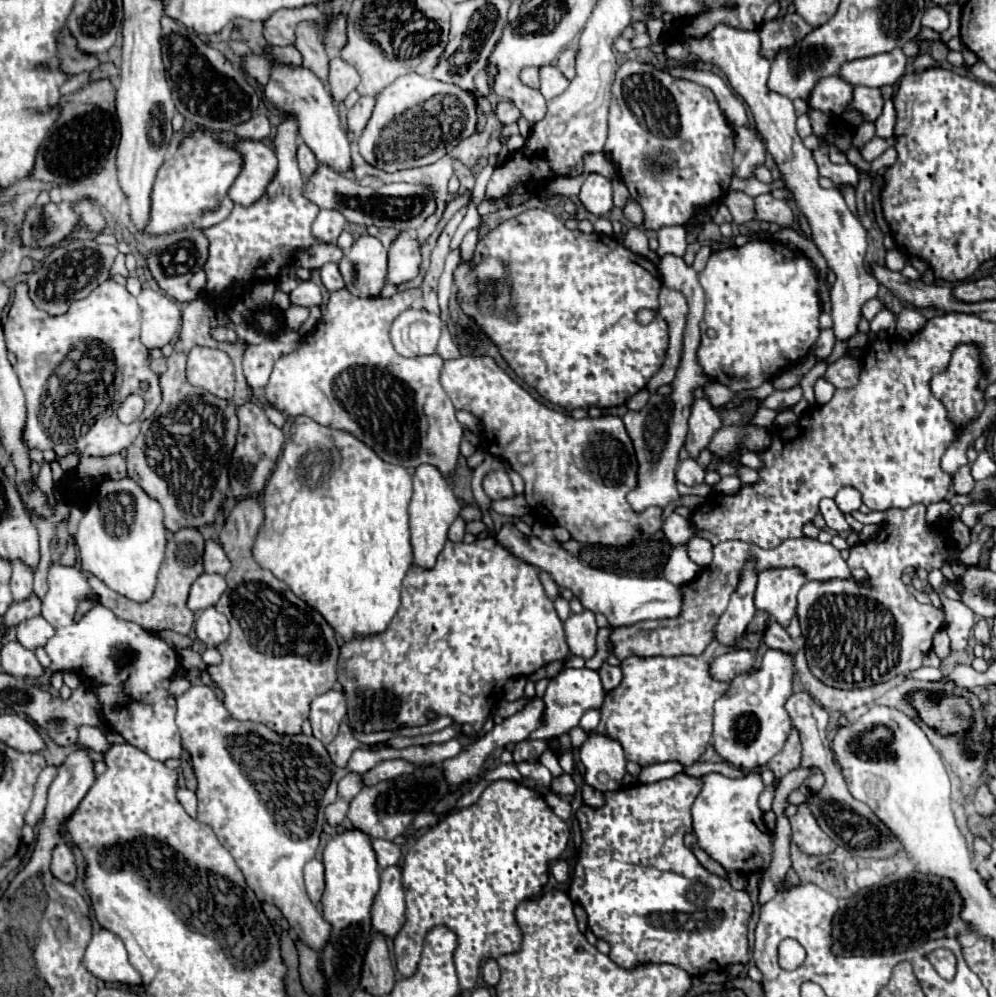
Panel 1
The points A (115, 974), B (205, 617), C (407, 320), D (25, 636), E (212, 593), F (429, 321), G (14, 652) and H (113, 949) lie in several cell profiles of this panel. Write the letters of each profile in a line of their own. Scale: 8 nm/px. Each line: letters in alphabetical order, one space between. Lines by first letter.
A H
B
C F
D
E
G

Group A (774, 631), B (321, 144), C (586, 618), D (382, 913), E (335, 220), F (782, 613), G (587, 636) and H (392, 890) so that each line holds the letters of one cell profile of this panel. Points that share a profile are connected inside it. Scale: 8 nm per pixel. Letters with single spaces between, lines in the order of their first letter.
A
B
C G
D H
E
F

